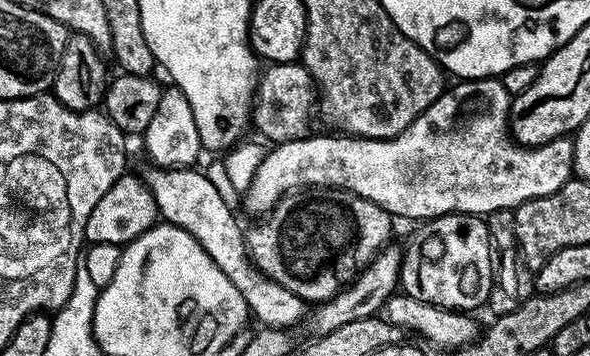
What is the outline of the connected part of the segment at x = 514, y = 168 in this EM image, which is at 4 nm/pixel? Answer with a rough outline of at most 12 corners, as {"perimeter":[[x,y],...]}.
{"perimeter":[[498,77],[400,135],[275,144],[244,190],[311,187],[391,218],[489,215],[560,191],[569,136],[520,145]]}

